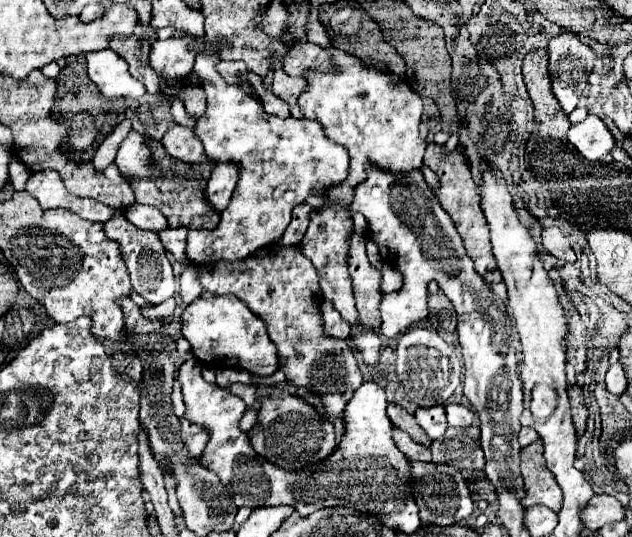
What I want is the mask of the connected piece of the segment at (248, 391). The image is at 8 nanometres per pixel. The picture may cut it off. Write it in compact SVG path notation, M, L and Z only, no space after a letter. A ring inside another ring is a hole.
M233 383L233 385L229 385L229 391L231 391L233 395L237 395L237 397L241 397L241 399L245 401L245 405L247 405L247 407L253 407L253 405L257 403L257 399L259 399L257 387L253 387L253 385Z

